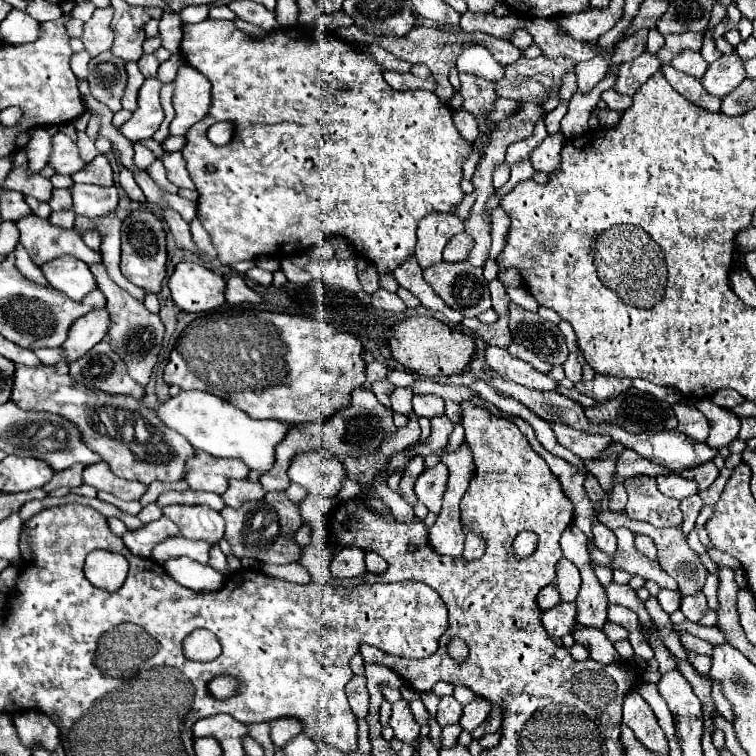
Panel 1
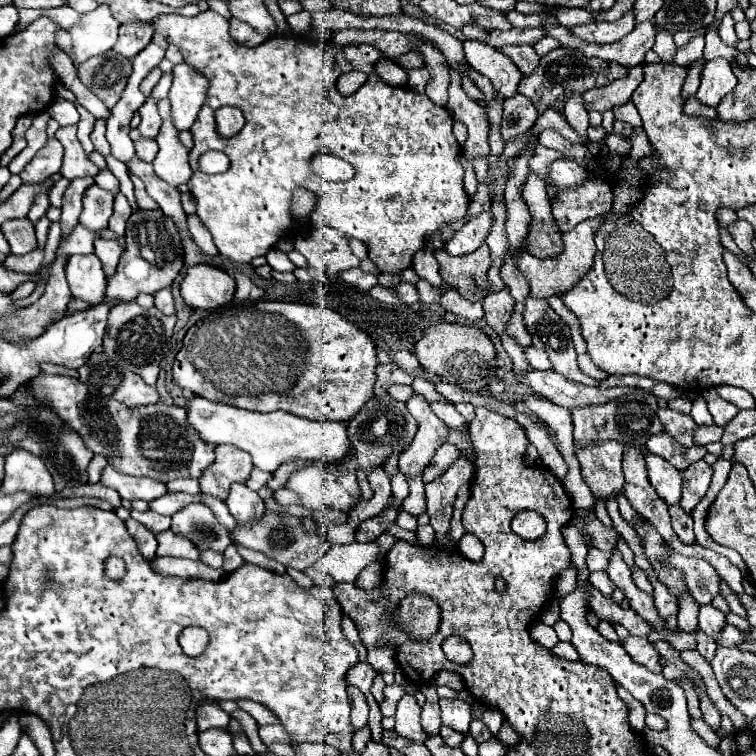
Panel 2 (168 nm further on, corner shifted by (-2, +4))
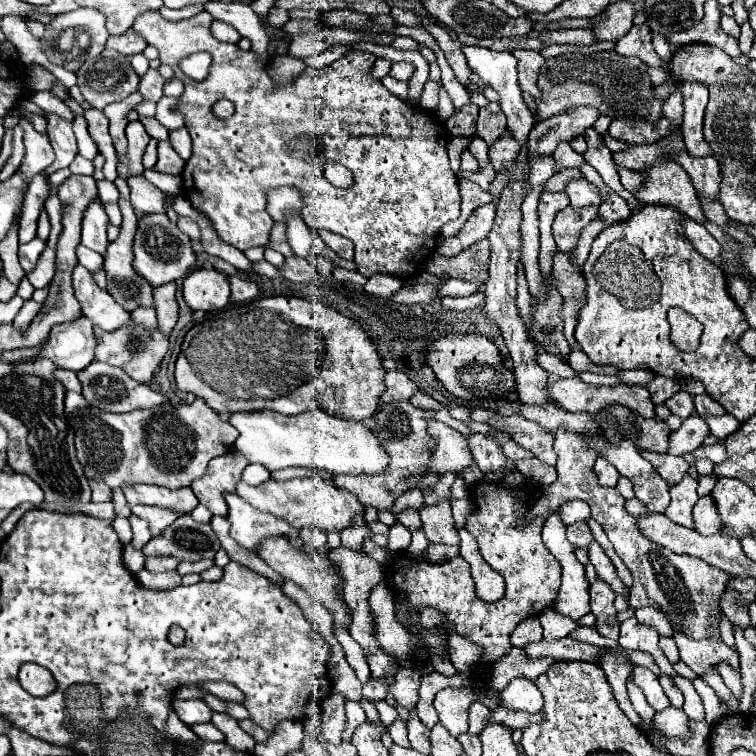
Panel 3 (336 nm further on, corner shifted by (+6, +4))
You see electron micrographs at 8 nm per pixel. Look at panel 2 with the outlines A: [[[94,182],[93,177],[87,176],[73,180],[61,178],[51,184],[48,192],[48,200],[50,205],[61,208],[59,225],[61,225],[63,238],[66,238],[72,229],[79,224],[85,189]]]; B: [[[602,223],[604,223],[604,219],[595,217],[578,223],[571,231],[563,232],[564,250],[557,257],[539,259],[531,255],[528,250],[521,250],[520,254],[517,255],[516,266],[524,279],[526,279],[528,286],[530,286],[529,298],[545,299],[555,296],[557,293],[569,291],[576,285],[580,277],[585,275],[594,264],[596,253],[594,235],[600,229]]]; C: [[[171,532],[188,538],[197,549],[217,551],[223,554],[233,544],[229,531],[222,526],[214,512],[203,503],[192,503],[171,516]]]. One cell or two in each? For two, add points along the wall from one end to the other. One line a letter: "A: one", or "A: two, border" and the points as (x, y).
A: two, border (70, 180), (63, 192), (61, 207)
B: one
C: one

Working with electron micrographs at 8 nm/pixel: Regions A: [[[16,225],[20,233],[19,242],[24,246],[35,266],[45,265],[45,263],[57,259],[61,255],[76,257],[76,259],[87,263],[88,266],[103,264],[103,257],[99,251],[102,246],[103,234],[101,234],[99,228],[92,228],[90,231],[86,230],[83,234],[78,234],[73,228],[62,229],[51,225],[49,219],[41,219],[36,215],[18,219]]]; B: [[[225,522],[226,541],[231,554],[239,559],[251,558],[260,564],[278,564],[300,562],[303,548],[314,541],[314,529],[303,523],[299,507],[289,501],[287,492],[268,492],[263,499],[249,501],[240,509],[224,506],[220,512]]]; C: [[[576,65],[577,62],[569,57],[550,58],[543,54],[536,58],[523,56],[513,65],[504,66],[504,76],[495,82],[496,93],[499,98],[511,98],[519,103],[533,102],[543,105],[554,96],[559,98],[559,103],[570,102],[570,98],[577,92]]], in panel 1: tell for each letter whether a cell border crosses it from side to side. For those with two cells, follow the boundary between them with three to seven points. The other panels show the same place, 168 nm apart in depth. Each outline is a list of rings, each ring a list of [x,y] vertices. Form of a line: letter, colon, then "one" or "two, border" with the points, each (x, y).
A: two, border (81, 234), (81, 238), (91, 248), (98, 251)
B: two, border (303, 523), (297, 529), (294, 536), (294, 541), (303, 547)
C: two, border (574, 70), (570, 70), (562, 78), (557, 96)

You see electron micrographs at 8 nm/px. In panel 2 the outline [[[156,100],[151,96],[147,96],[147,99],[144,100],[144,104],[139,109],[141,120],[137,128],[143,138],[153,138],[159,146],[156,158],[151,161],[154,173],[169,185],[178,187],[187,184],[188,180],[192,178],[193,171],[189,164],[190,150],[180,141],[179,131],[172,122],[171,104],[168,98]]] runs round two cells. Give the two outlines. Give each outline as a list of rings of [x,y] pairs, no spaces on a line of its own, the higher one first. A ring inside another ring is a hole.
[[[147,96],[144,104],[139,109],[141,120],[137,128],[143,138],[155,139],[158,132],[160,132],[163,119],[160,112],[158,112],[158,101],[156,100],[154,97]]]
[[[168,98],[158,101],[158,112],[163,122],[160,132],[154,139],[159,146],[159,151],[151,163],[154,173],[160,179],[178,187],[187,184],[192,178],[193,171],[189,164],[190,150],[180,141],[179,131],[172,122],[171,104]]]

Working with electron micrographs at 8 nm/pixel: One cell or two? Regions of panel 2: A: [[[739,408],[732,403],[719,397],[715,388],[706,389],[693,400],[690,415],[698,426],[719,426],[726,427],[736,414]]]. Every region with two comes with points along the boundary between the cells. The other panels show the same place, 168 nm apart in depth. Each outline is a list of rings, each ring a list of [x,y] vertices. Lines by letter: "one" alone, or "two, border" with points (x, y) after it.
A: two, border (701, 396), (705, 399), (707, 410), (713, 418), (715, 425)

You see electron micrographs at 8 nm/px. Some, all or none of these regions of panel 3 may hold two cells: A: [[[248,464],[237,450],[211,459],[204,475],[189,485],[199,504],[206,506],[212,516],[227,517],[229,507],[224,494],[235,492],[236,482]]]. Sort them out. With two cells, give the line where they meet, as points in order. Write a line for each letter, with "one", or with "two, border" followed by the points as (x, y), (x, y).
A: one

